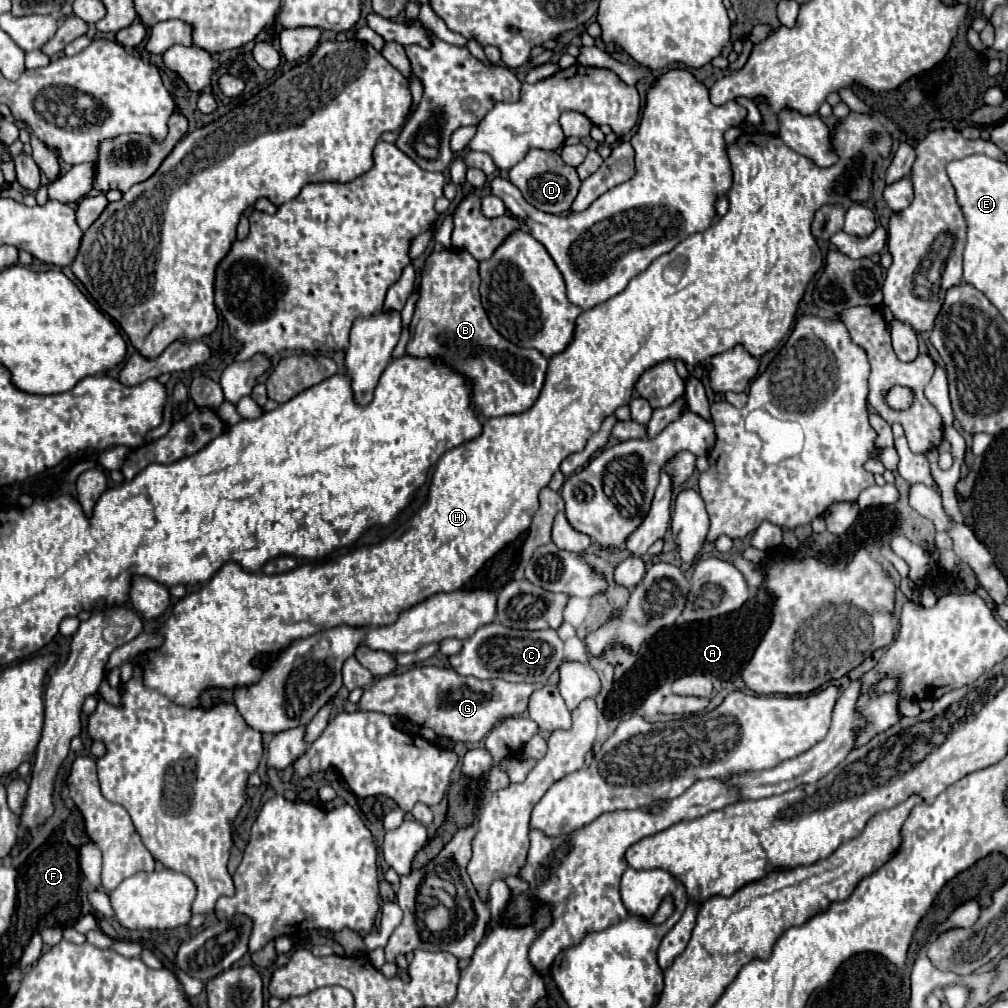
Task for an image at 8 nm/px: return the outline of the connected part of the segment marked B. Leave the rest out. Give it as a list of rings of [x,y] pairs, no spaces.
[[[449,248],[441,252],[431,252],[427,256],[419,278],[419,300],[415,302],[415,314],[409,324],[411,338],[407,344],[407,356],[441,360],[445,366],[453,368],[453,372],[461,374],[471,388],[471,408],[479,418],[519,414],[535,404],[545,380],[549,360],[533,348],[519,348],[503,336],[499,338],[499,332],[491,326],[481,306],[479,282],[479,262],[469,252]]]

